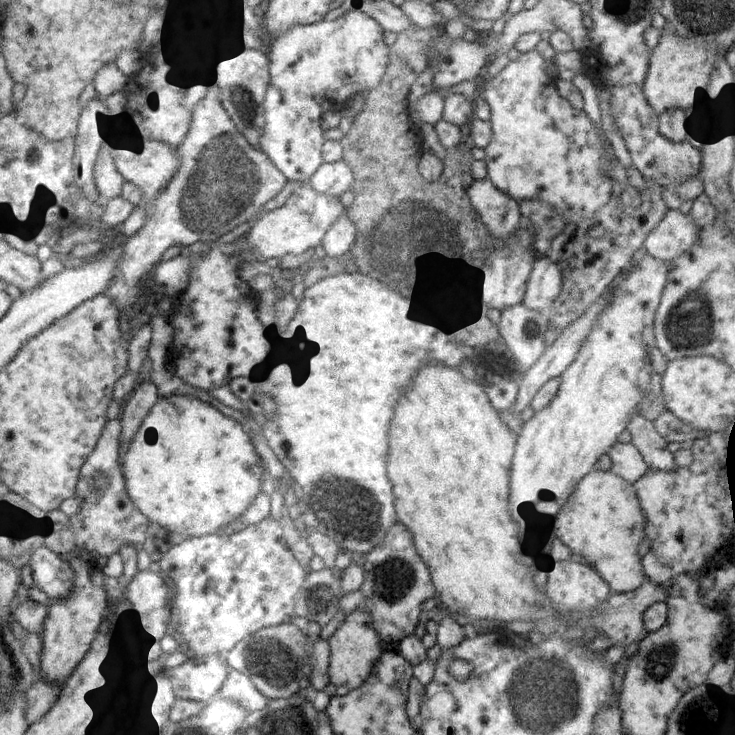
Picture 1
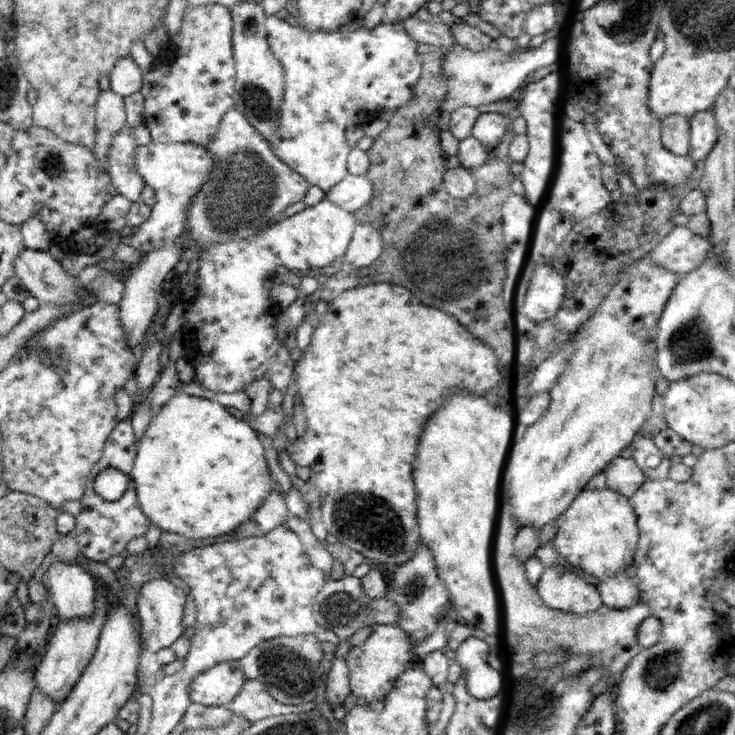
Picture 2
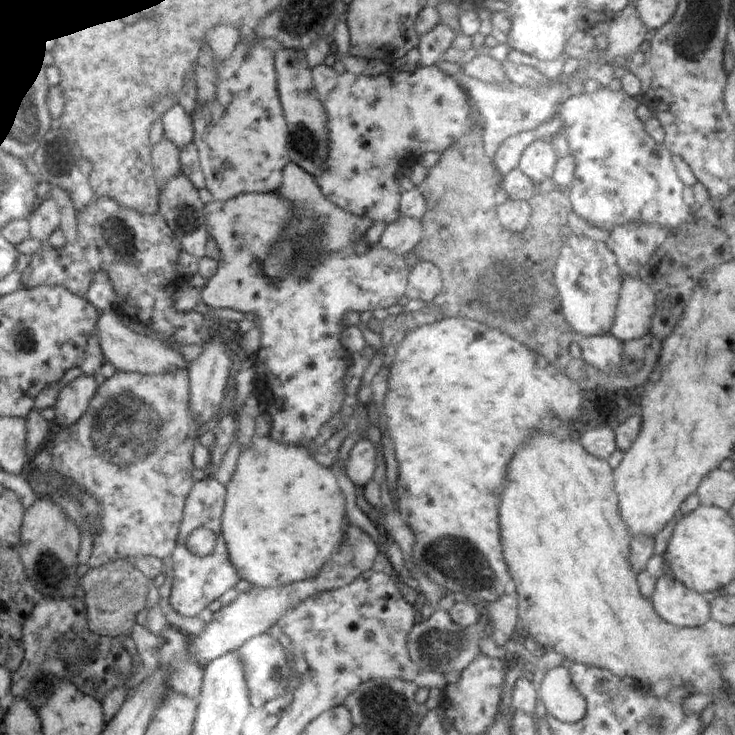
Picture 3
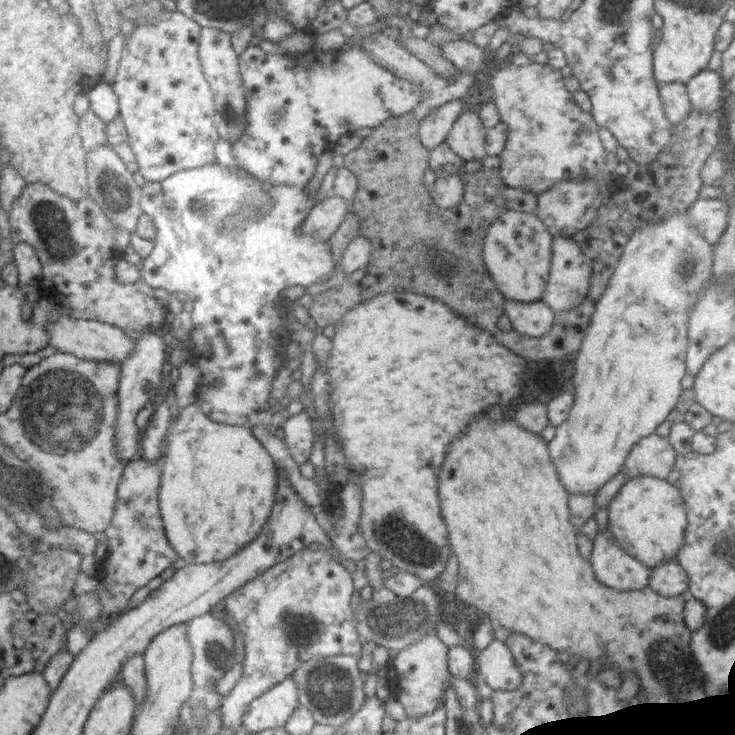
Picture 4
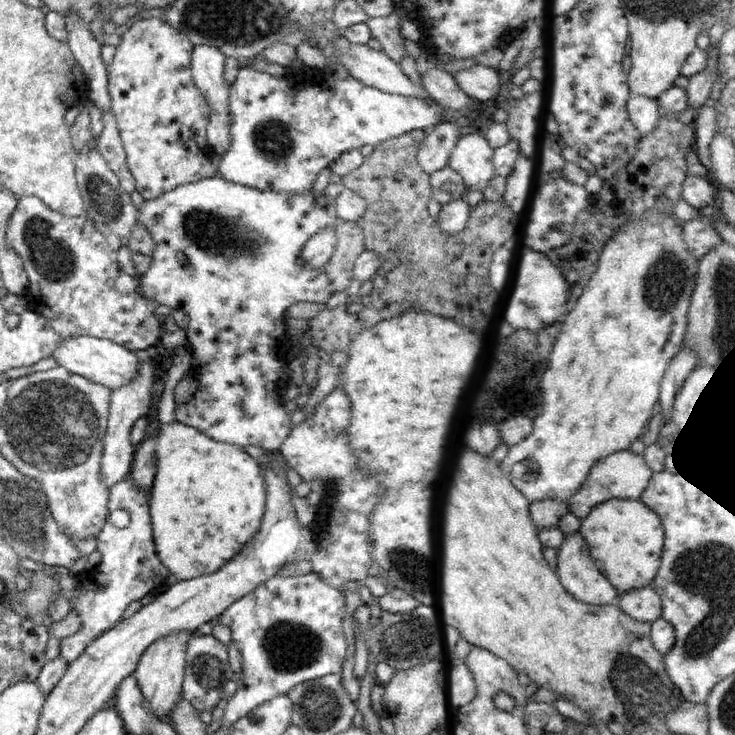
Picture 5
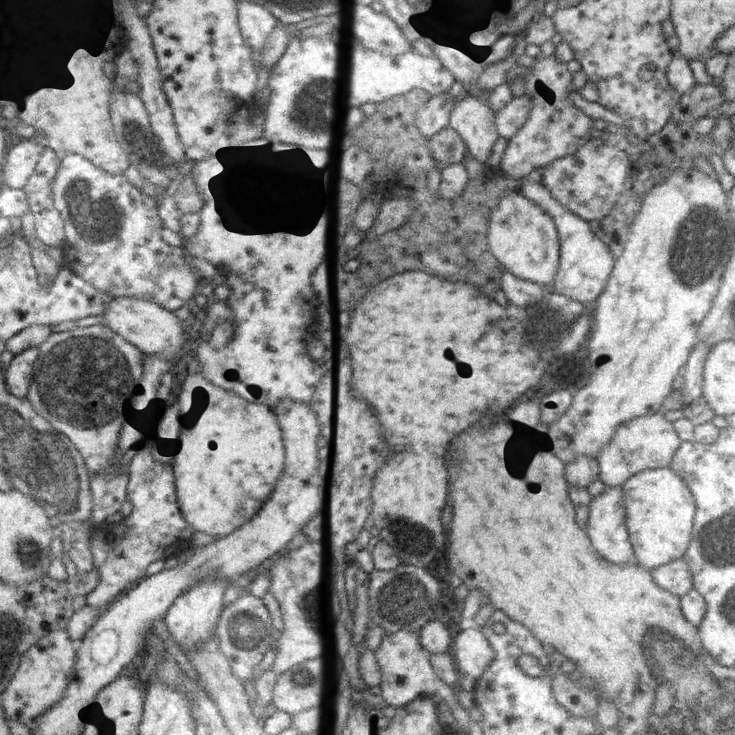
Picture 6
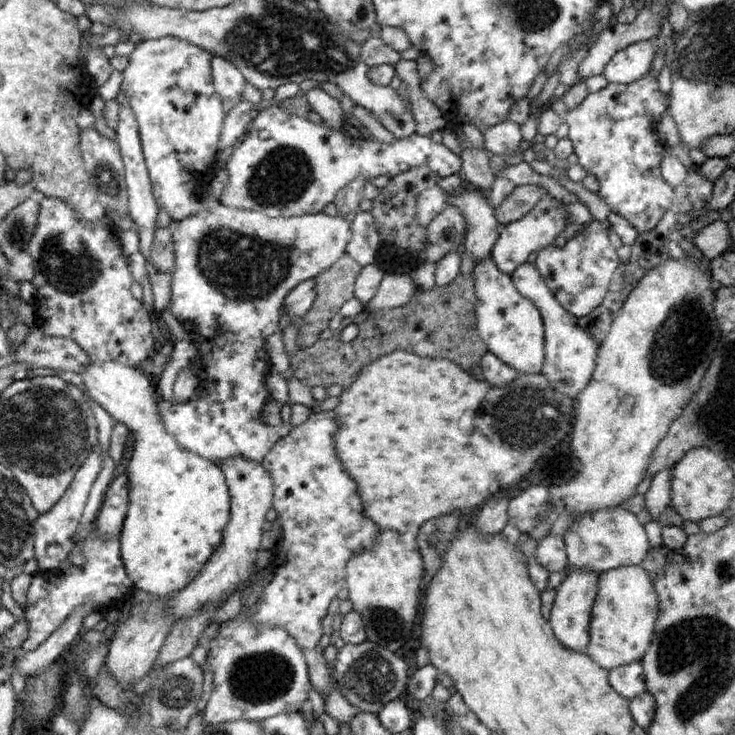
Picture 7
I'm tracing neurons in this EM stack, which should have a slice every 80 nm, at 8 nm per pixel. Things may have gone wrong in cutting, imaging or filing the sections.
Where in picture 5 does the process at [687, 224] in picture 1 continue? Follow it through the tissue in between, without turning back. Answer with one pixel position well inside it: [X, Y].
[701, 236]

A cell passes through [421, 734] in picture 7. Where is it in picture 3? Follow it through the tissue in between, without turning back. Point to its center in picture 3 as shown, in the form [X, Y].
[558, 694]

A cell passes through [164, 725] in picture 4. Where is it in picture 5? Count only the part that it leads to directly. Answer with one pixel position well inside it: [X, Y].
[160, 673]

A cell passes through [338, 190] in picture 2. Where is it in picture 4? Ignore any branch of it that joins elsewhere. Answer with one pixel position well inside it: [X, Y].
[324, 219]

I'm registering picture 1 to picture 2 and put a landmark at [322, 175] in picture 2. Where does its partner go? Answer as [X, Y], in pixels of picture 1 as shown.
[297, 166]

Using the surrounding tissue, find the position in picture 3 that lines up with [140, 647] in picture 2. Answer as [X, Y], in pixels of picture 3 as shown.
[244, 701]

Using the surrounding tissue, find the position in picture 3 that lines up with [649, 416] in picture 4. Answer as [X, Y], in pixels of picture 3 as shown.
[713, 448]

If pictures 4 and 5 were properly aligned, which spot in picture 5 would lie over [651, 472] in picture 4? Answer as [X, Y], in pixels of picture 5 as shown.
[623, 492]

